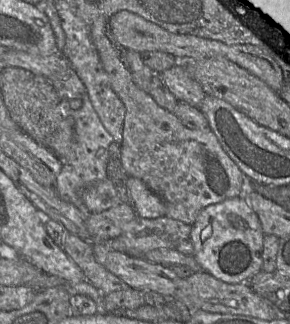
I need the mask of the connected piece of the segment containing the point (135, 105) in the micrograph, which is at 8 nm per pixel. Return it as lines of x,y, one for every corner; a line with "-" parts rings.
96,17
90,27
90,36
111,87
126,109
120,144
122,167
127,176
142,180
162,200
166,217
192,225
203,208
243,195
248,181
209,127
187,128
134,83
124,49
115,42
109,30
109,18

